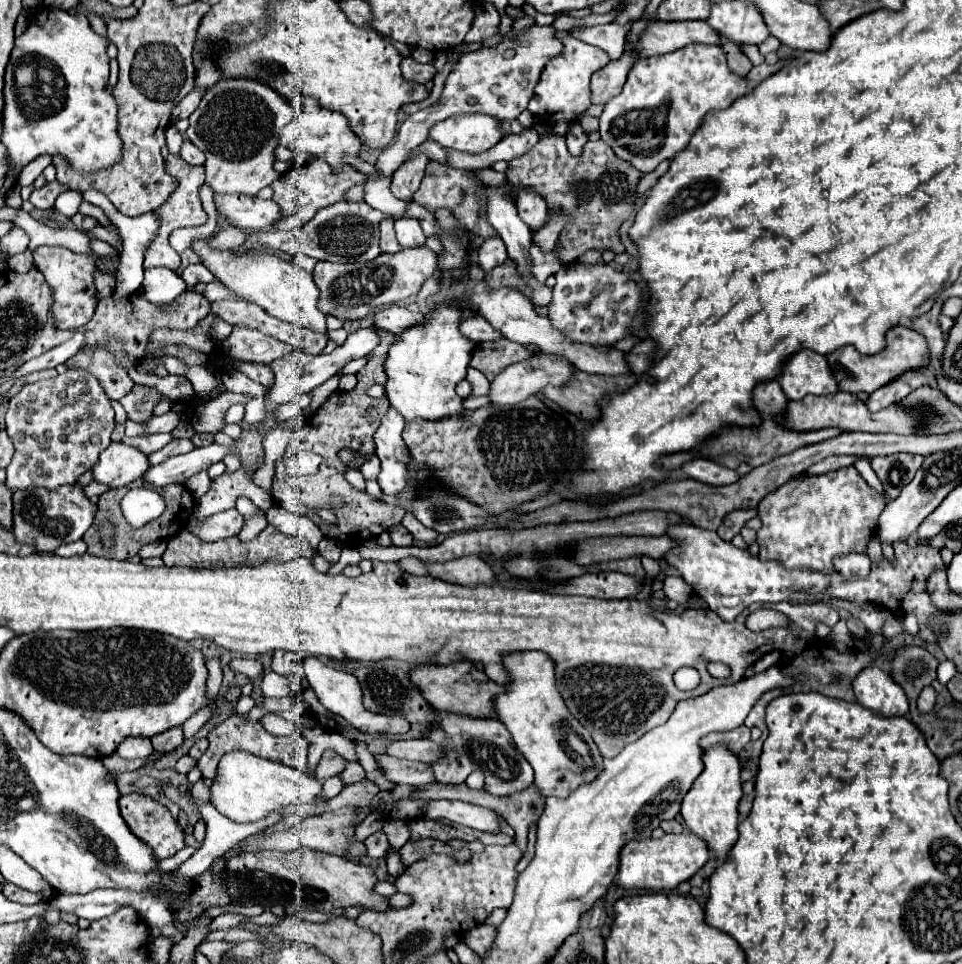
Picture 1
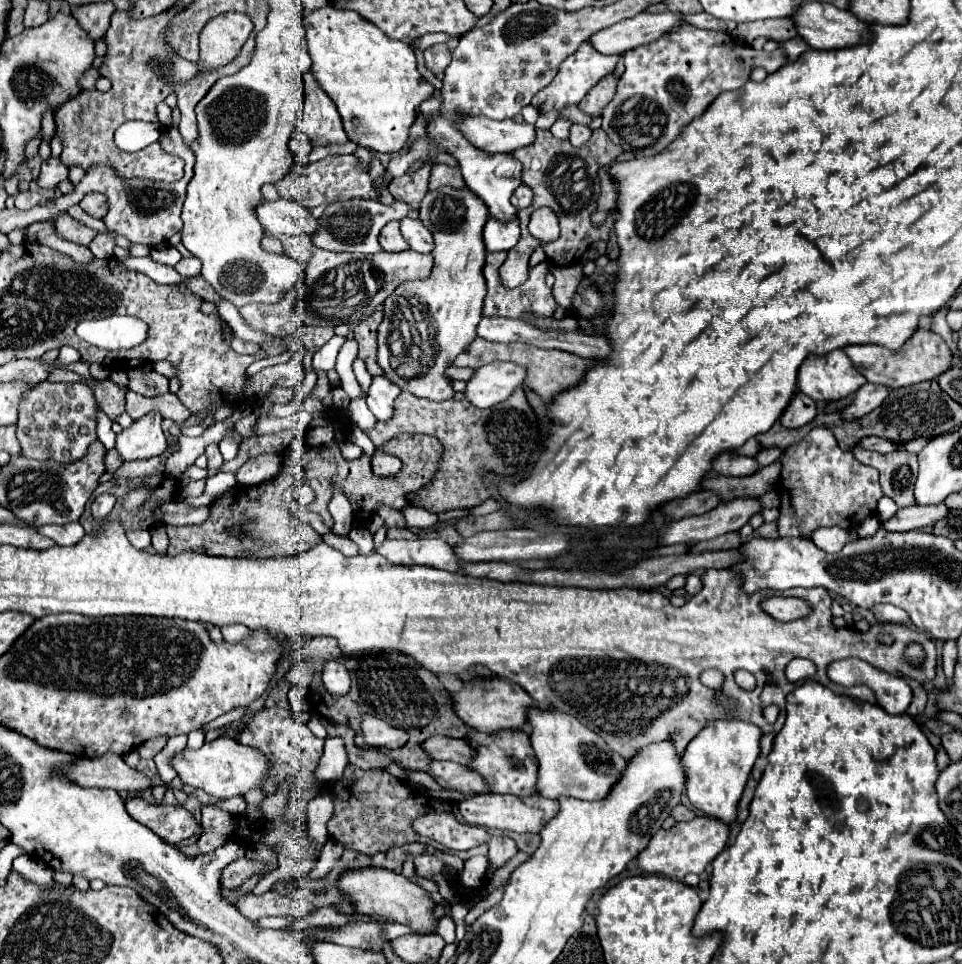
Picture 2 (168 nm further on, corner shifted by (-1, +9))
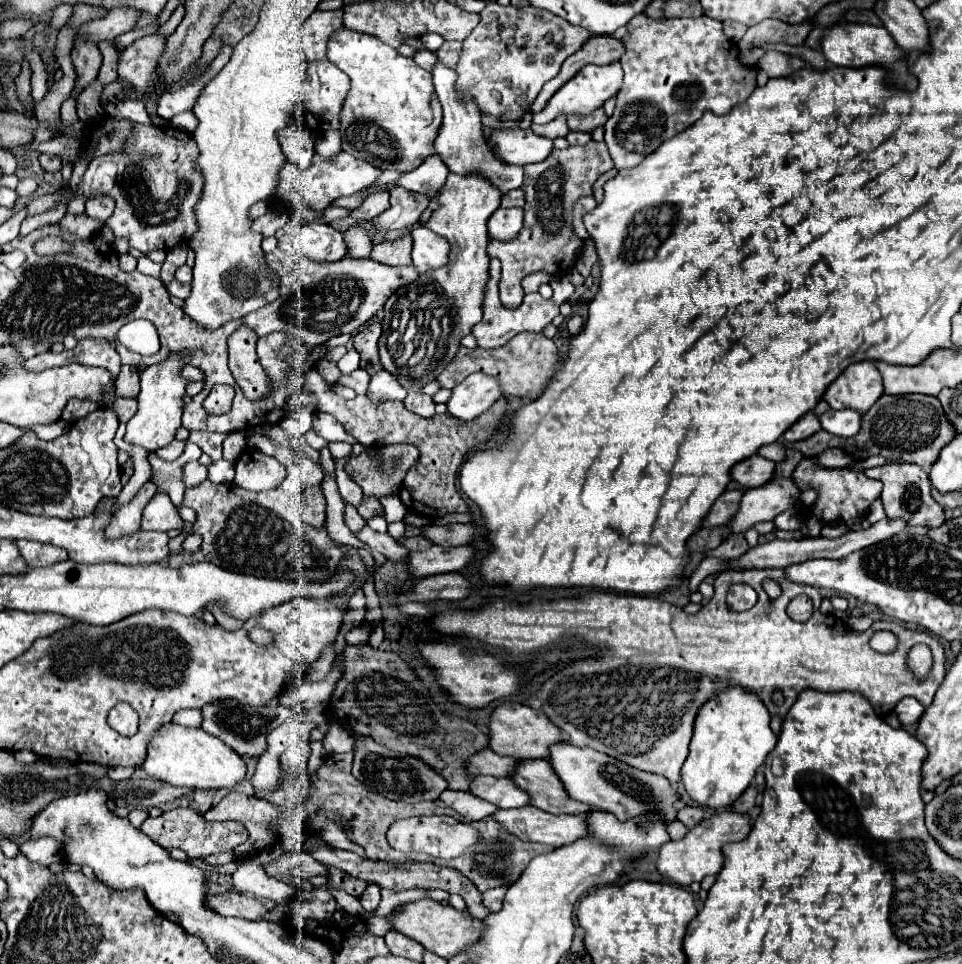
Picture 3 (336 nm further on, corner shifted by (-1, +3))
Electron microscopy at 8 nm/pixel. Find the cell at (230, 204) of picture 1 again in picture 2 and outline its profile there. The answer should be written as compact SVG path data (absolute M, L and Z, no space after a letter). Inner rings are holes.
M262 200L258 210L258 220L274 236L308 236L316 230L316 218L302 208L296 200Z

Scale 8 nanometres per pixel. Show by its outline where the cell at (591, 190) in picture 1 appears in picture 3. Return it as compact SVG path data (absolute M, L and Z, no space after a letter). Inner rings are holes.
M590 140L586 146L570 146L566 150L552 150L552 154L538 164L524 166L526 178L522 190L526 192L524 206L524 226L516 240L490 240L488 256L498 258L502 262L502 278L500 278L500 300L508 308L516 308L522 304L524 290L520 286L522 278L534 272L550 272L550 274L568 274L576 262L576 248L580 248L580 238L572 232L572 206L578 198L592 194L592 184L600 174L610 170L612 158L604 142Z

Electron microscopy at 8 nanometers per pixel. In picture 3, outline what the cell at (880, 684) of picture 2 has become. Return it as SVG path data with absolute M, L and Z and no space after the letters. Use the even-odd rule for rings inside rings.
M904 698L904 700L900 700L900 702L896 704L894 712L898 714L898 720L906 726L906 724L918 722L920 716L922 716L922 712L924 712L924 708L922 708L922 704L916 702L914 698Z

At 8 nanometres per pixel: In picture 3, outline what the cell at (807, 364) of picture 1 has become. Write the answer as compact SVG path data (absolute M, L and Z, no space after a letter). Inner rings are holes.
M874 362L850 364L824 394L824 400L834 410L852 408L866 414L872 404L884 394L884 384Z

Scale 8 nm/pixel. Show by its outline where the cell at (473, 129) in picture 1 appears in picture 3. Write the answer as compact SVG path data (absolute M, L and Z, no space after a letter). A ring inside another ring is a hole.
M502 128L496 130L490 138L496 156L508 164L524 166L524 164L534 164L540 160L546 160L548 154L552 152L552 140L546 136L534 134L530 128Z

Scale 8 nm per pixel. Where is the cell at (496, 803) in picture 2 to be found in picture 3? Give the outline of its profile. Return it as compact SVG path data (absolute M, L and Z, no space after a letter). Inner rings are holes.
M536 806L498 810L494 818L514 836L528 842L542 842L560 848L588 836L586 818L578 814L548 814Z

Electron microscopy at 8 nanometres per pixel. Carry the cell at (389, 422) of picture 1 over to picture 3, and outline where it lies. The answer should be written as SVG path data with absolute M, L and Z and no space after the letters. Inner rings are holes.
M378 372L370 378L368 386L368 398L374 402L386 402L386 400L404 400L406 392L404 386L392 376L390 372Z

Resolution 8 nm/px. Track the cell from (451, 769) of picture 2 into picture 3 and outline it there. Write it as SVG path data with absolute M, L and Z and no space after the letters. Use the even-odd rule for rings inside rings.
M476 776L470 784L470 792L480 796L498 808L524 808L530 804L530 794L522 792L510 778L494 778L494 776Z

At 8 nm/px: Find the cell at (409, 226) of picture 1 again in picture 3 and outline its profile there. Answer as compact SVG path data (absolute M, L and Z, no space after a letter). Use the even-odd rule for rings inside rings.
M424 226L412 228L412 238L414 238L414 250L412 250L412 260L414 268L424 274L428 270L442 268L444 262L448 264L448 252L450 244L436 232Z

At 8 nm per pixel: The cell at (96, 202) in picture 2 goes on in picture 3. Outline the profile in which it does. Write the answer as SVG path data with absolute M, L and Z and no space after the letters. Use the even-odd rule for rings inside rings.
M94 196L94 198L88 198L88 202L86 202L86 214L106 222L110 218L110 214L114 212L114 206L116 206L116 202L112 198Z

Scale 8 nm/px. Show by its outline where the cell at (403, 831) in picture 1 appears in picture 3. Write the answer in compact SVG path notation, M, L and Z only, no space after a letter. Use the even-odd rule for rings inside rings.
M370 884L370 886L364 890L364 894L360 896L360 902L362 902L364 910L366 910L368 914L372 914L372 912L378 908L378 904L380 904L380 886Z

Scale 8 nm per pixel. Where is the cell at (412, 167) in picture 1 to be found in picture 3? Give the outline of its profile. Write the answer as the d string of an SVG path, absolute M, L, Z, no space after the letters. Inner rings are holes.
M392 188L390 190L390 208L384 210L380 216L376 216L376 220L372 220L372 226L378 232L412 228L412 226L416 226L416 220L420 220L428 202L430 200L424 194L410 192L404 188Z

